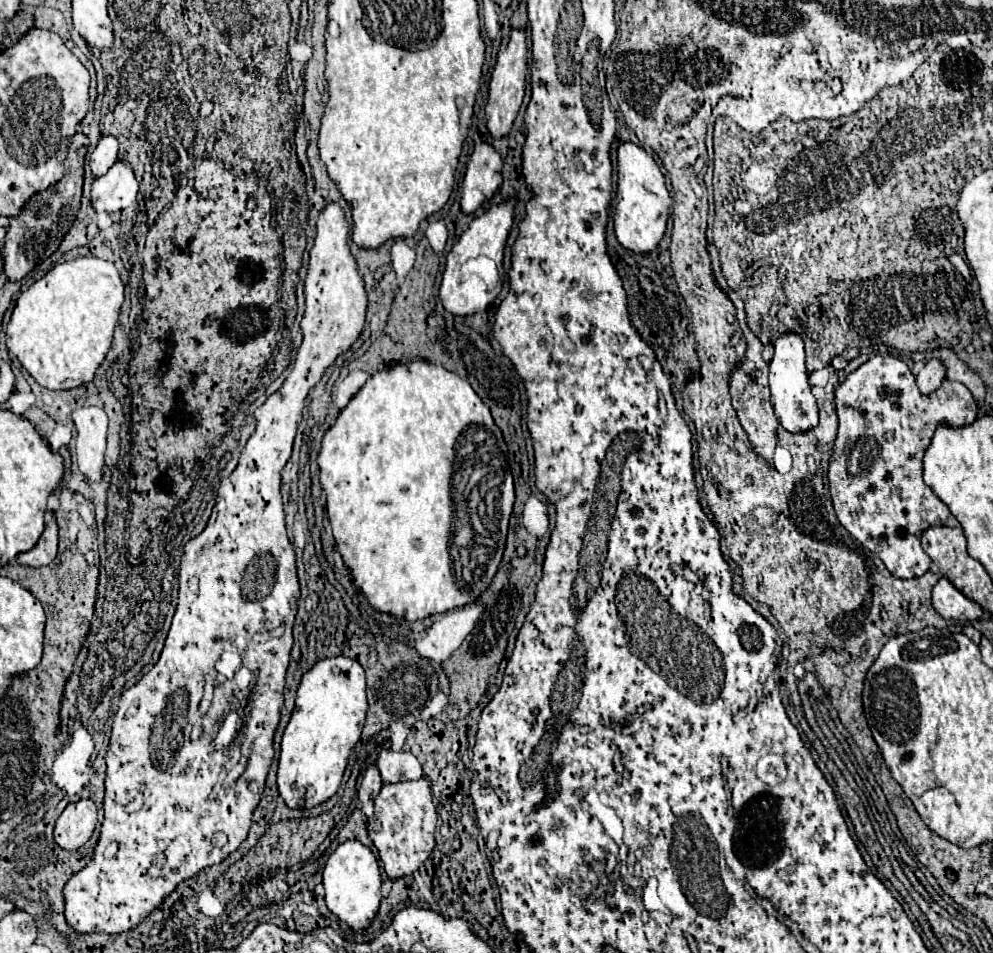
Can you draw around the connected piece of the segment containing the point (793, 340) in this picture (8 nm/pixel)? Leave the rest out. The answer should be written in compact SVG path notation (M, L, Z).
M784 334L774 344L774 358L770 362L770 402L778 422L788 432L802 434L818 426L818 404L810 392L804 366L804 344L796 334Z

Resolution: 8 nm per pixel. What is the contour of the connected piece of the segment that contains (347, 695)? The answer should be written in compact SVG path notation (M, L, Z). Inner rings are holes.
M342 654L322 658L302 676L296 692L296 706L290 724L282 734L282 752L280 752L280 766L278 766L278 792L290 808L312 808L336 794L348 758L352 754L352 748L360 740L366 710L368 710L366 672L356 660L346 658Z

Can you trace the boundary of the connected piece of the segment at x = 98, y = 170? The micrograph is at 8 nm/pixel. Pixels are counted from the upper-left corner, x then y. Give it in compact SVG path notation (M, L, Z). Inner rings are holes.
M104 136L100 138L96 150L92 152L90 156L90 168L92 168L92 174L98 178L98 176L104 176L118 160L118 140L114 136Z

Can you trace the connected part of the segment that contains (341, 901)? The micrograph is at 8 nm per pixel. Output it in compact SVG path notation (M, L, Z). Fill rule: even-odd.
M358 840L342 842L336 852L328 858L324 868L324 888L326 888L326 906L332 914L336 914L342 922L346 922L354 930L366 928L378 912L382 892L380 892L380 870L378 860L368 846Z

